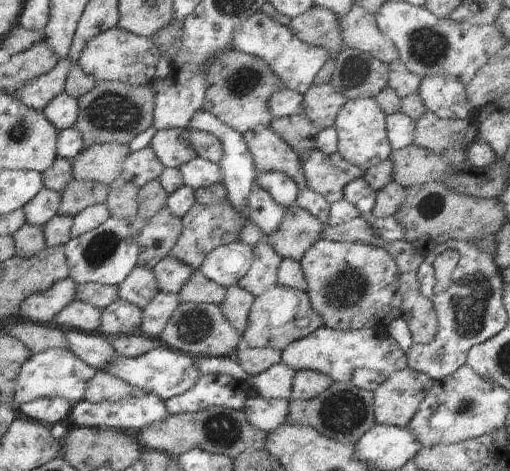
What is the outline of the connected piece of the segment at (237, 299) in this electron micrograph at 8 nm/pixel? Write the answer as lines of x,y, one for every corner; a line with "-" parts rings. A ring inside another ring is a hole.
240,284
227,287
223,302
219,305
231,326
242,336
249,324
249,313
255,296

